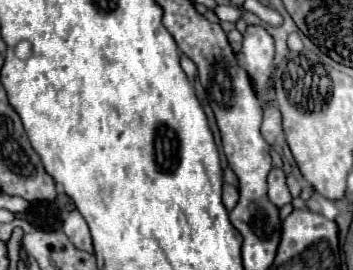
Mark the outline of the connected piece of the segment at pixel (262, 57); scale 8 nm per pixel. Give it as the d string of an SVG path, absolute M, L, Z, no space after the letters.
M248 26L244 34L244 44L242 44L242 54L240 54L240 66L248 72L248 76L254 82L254 88L258 94L266 92L268 80L274 74L274 38L262 28L262 26Z

